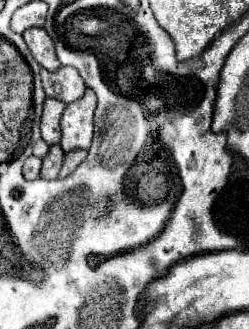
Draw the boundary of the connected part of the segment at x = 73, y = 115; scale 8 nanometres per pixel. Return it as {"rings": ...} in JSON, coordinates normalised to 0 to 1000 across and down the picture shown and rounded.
{"rings":[[[365,271],[341,277],[325,307],[293,307],[261,325],[245,356],[245,453],[261,465],[309,453],[357,453],[373,422],[373,337],[390,319],[390,295]]]}

